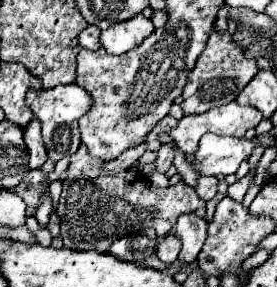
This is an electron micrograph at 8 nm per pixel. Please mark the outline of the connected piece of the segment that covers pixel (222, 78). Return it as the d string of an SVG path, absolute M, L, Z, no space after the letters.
M216 29L210 33L206 49L198 57L196 67L190 71L184 93L182 93L182 97L184 97L184 101L182 101L184 115L204 113L212 107L220 107L220 105L226 105L226 103L234 101L238 91L242 91L242 87L246 87L246 83L256 75L258 67L256 67L254 59L246 59L242 55L242 49L236 43L230 41L232 33L234 31L218 33Z

